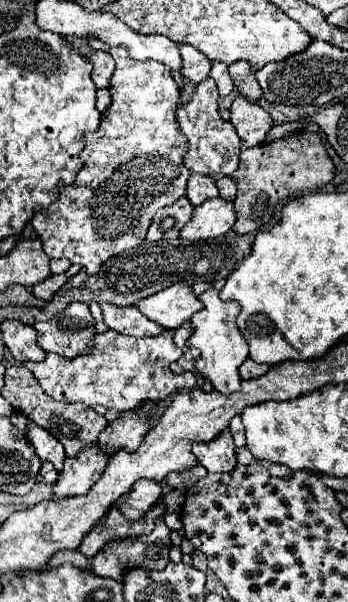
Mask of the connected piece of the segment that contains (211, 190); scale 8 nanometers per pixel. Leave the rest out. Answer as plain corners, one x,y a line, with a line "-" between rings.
192,173
188,179
188,195
192,205
204,203
208,197
218,197
218,189
212,177
204,177
200,173

